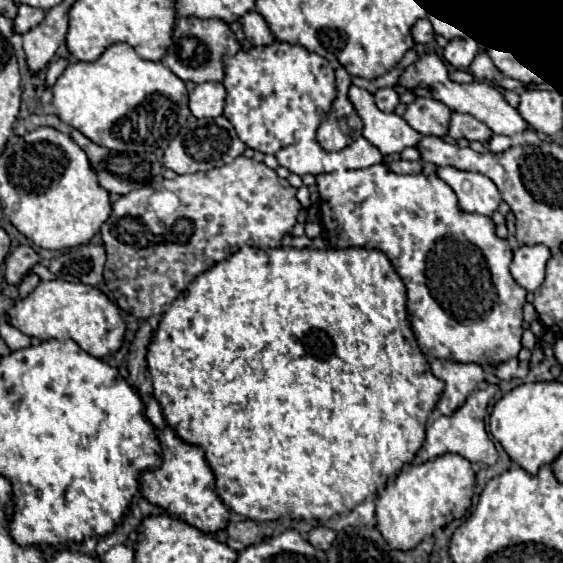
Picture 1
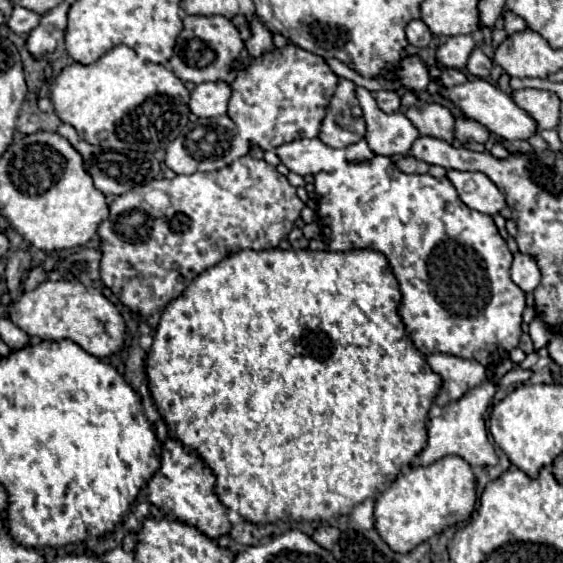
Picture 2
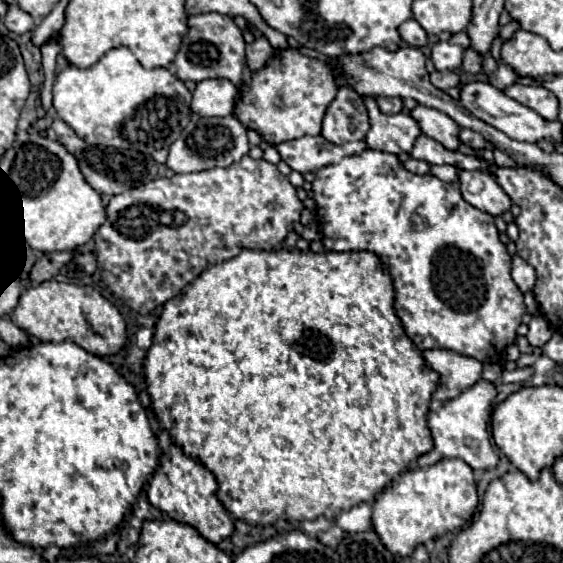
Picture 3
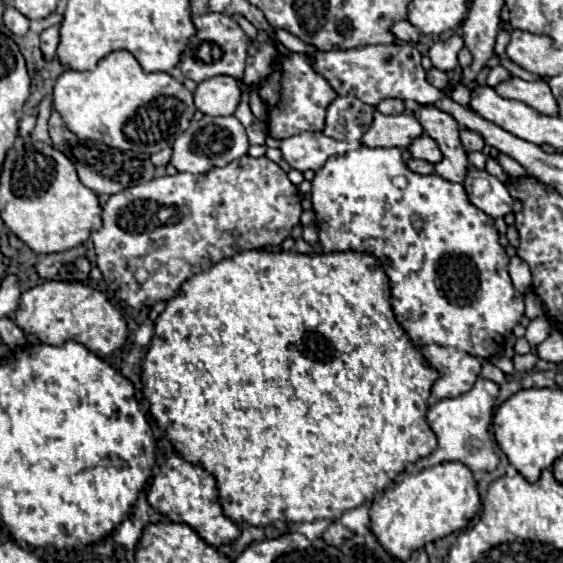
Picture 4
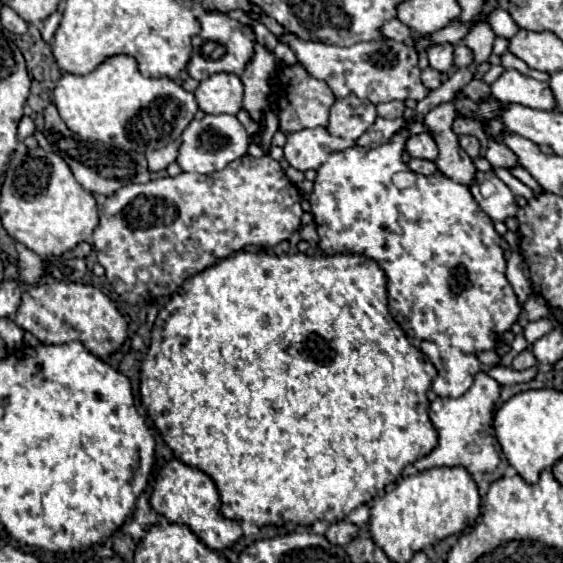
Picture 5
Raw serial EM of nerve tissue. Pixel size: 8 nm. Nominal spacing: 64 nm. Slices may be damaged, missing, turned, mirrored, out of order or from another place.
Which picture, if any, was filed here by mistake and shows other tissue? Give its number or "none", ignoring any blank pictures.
none

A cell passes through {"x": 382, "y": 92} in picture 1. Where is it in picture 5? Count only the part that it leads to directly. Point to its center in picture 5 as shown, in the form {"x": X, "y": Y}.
{"x": 395, "y": 109}

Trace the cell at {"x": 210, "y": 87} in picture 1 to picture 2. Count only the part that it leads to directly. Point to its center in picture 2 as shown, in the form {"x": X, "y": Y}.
{"x": 210, "y": 100}

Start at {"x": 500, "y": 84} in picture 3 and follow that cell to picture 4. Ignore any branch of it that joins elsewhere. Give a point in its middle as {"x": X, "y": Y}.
{"x": 498, "y": 75}

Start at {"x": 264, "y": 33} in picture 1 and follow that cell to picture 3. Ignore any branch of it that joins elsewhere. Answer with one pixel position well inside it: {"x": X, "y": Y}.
{"x": 259, "y": 53}

